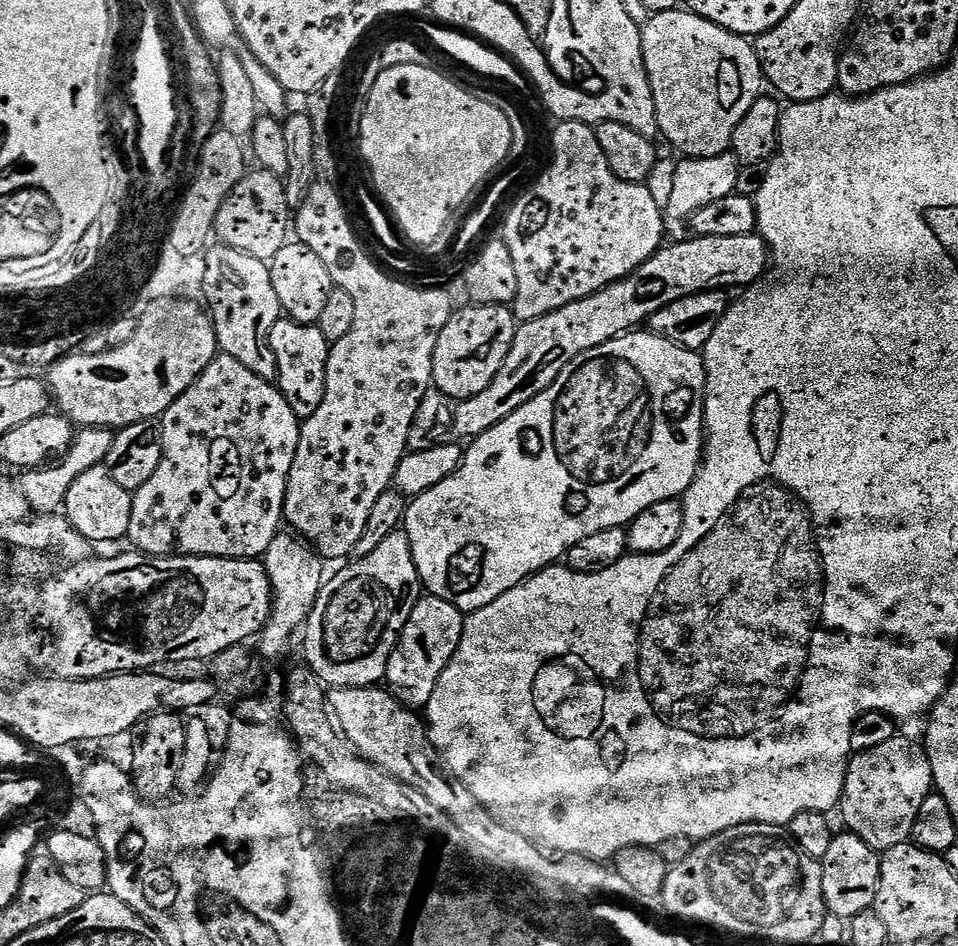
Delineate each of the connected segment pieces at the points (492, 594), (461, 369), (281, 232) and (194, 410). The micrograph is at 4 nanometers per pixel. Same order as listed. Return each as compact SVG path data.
M651 330L626 332L623 336L615 336L610 342L590 350L559 383L526 402L526 406L514 410L514 414L498 422L498 426L475 437L469 443L472 445L467 445L459 470L450 478L438 482L434 490L426 490L409 503L403 527L412 543L412 553L423 587L430 590L431 595L441 596L456 605L465 614L477 612L482 606L490 606L490 602L529 576L535 576L543 568L551 568L563 561L570 549L582 542L582 538L590 538L590 534L599 534L601 530L623 528L636 520L638 514L650 510L650 506L683 497L688 487L696 481L705 458L704 404L708 401L709 387L710 377L704 369L704 357L699 351L684 348L666 336L657 336Z
M477 304L467 307L461 312L460 309L453 311L452 321L440 336L440 345L436 351L435 387L441 388L446 395L453 396L453 401L456 402L468 400L474 394L482 394L492 385L510 354L518 327L516 313L511 307L503 304Z
M252 170L244 175L242 182L238 182L238 186L229 194L226 202L222 206L222 210L218 212L215 235L217 237L221 236L224 239L221 241L229 248L237 248L246 254L250 254L254 258L270 262L278 254L278 250L282 250L282 246L289 243L290 225L293 223L293 220L294 216L290 211L290 205L286 198L284 180L272 172Z
M217 355L212 365L183 392L173 404L164 411L164 460L158 466L154 478L136 489L132 498L132 514L130 530L127 534L129 541L133 540L139 551L150 556L217 556L227 560L255 560L263 557L268 548L281 535L280 523L285 523L284 507L288 502L288 480L291 478L292 467L300 452L300 437L302 429L301 417L296 417L297 409L271 379L256 376L232 356Z

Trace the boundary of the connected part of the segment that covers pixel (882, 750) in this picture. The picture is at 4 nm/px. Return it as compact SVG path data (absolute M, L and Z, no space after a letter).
M897 734L874 750L855 753L844 774L844 794L838 812L844 815L847 831L883 854L894 846L909 843L922 802L933 795L930 758L923 743Z

